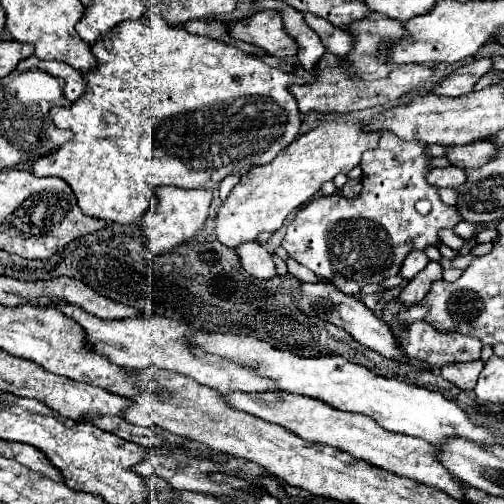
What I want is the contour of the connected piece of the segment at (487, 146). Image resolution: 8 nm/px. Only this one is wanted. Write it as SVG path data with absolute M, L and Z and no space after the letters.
M485 140L485 142L475 142L475 144L465 144L465 146L457 146L457 148L447 148L447 158L459 166L459 168L479 168L485 162L493 160L493 156L497 156L501 146Z

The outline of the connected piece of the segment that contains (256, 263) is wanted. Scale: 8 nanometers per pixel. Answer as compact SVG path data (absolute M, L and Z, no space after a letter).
M245 242L245 244L237 246L237 254L239 254L241 266L253 278L267 280L267 278L277 276L277 270L275 270L271 254L265 248L261 248L259 242Z

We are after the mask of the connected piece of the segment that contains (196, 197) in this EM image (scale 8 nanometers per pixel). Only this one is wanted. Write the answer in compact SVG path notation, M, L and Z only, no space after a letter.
M159 186L155 188L155 200L149 212L143 218L143 232L147 236L147 248L151 254L165 254L173 248L181 246L183 242L193 240L199 230L205 226L209 216L211 192L197 188L197 190L183 190L175 186Z

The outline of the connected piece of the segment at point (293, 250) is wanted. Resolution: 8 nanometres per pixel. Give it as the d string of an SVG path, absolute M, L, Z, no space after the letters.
M383 132L379 146L375 150L367 150L361 158L363 170L361 196L357 200L347 200L343 196L331 194L311 200L295 214L295 218L287 226L283 248L299 264L313 270L319 278L329 280L337 290L347 292L349 296L357 296L365 284L383 282L385 278L399 274L399 268L411 250L439 246L441 244L439 230L443 228L453 230L461 222L461 214L457 212L457 208L447 206L439 198L439 188L427 182L427 174L433 170L431 160L433 156L429 154L427 144L405 142L397 138L393 132Z

